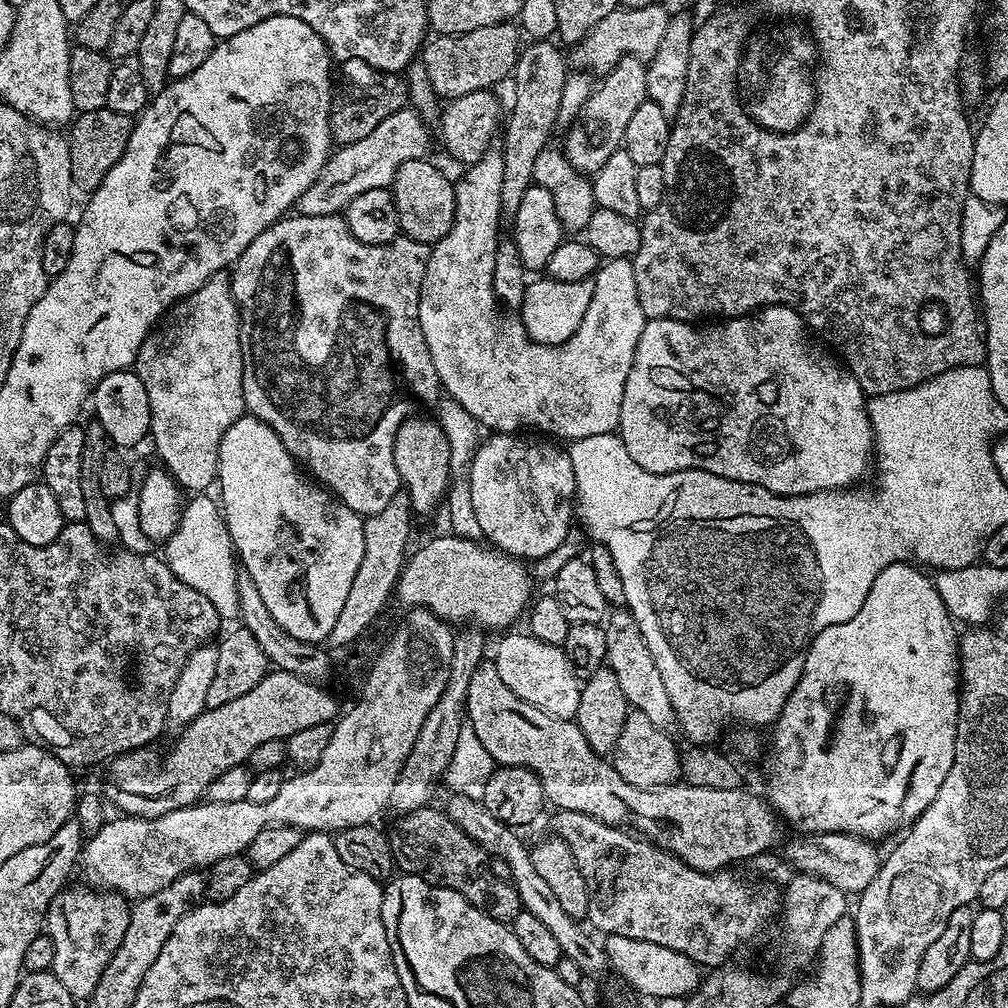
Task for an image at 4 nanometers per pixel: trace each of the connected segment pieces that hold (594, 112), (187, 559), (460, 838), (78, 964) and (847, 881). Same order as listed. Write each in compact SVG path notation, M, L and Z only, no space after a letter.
M626 55L609 72L603 73L601 80L604 81L595 85L576 120L563 133L564 157L578 171L595 174L602 170L602 166L606 166L606 158L610 158L610 154L614 154L622 147L630 118L638 110L638 106L642 106L642 102L648 99L647 73L648 66L645 61L639 60L636 56Z
M196 494L192 501L183 505L180 525L163 545L162 559L170 571L186 586L198 590L214 610L218 610L221 621L235 621L238 610L238 557L232 546L230 530L224 521L223 511L215 499L208 494Z
M436 806L419 808L399 817L395 822L397 824L388 832L388 841L392 847L395 867L401 873L417 876L434 886L442 886L446 890L454 890L458 894L462 894L462 898L466 898L466 902L470 902L475 908L497 920L499 924L511 925L512 920L518 918L518 914L522 911L518 890L511 880L503 880L498 878L498 874L494 874L492 860L488 853L482 850L482 846L478 842L474 842L474 838L470 838L470 834L466 834L466 830L462 830L448 817L447 811L440 809L439 812Z
M91 886L84 888L65 887L60 895L50 902L46 935L54 942L53 972L70 990L72 999L77 1002L87 1001L102 978L102 970L114 958L118 946L122 946L122 937L126 935L130 904L119 892L97 890Z
M822 832L819 834L796 834L785 846L784 852L797 873L819 876L828 884L838 886L845 894L859 894L874 882L882 863L882 852L877 845L863 836L851 836L848 832Z

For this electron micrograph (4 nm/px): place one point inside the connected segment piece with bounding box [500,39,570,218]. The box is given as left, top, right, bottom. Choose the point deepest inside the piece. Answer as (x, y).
(540, 74)

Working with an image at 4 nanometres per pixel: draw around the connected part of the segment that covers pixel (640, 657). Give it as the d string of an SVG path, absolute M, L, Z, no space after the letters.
M615 612L607 617L604 628L608 651L607 667L612 669L614 678L618 678L618 686L622 686L622 694L626 694L629 705L635 711L646 714L646 718L650 718L654 726L658 726L663 732L671 733L677 727L676 711L670 702L670 694L666 694L662 674L658 674L658 666L654 666L654 654L650 654L646 638L631 612Z

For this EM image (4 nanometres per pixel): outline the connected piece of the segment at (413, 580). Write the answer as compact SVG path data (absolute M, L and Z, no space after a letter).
M445 534L434 537L429 544L414 552L405 559L400 570L395 599L400 599L408 608L428 608L449 625L508 630L519 616L521 619L525 615L533 599L534 580L525 561L507 556L491 546Z

